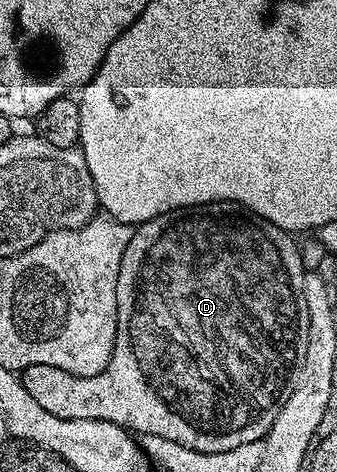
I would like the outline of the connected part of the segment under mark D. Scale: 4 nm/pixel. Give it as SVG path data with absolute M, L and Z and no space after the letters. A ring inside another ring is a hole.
M235 202L183 206L180 210L172 210L140 223L134 229L131 244L127 244L127 252L123 252L123 264L119 264L117 331L113 355L107 368L103 368L103 372L95 376L84 378L71 372L63 372L63 368L27 367L19 374L23 388L27 388L27 393L46 412L51 412L51 416L63 416L63 420L103 420L121 426L137 436L150 434L163 440L175 440L175 444L183 444L183 448L191 448L195 452L231 452L239 448L239 444L262 441L269 433L271 424L275 424L275 416L279 416L283 404L287 404L291 392L295 392L295 384L303 368L303 356L307 356L307 308L299 304L307 270L302 265L302 251L289 238L292 237L286 231Z

